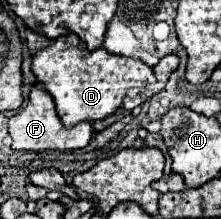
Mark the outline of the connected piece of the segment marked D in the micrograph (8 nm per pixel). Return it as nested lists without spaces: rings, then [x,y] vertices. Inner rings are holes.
[[[63,35],[51,41],[49,47],[37,51],[33,55],[33,73],[45,91],[51,93],[57,113],[65,127],[75,127],[81,121],[99,121],[107,115],[115,113],[127,89],[139,87],[143,89],[149,83],[155,83],[153,69],[133,57],[121,57],[107,53],[107,49],[99,47],[89,51],[83,41],[75,35]]]

